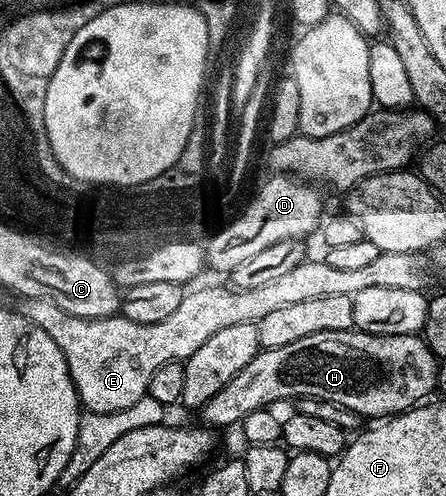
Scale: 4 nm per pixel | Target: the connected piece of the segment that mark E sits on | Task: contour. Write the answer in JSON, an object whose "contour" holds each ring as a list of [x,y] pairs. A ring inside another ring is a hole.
{"contour":[[[382,250],[375,260],[367,266],[357,269],[339,269],[331,267],[326,260],[312,262],[306,260],[298,264],[298,268],[290,268],[283,276],[261,284],[259,288],[237,290],[224,286],[204,286],[201,290],[189,289],[184,295],[182,304],[178,304],[176,311],[166,320],[158,320],[158,324],[138,324],[134,320],[123,316],[111,318],[79,318],[68,314],[58,304],[41,298],[21,297],[19,317],[28,319],[31,325],[42,328],[46,336],[54,344],[58,344],[60,356],[68,365],[68,376],[74,384],[76,395],[80,397],[81,407],[89,414],[105,414],[106,412],[122,412],[122,408],[130,408],[137,400],[142,400],[148,393],[150,379],[154,372],[162,368],[167,362],[179,362],[189,358],[201,344],[206,344],[214,332],[221,328],[231,328],[233,324],[259,323],[262,316],[274,312],[278,308],[287,308],[289,304],[299,304],[301,300],[318,300],[322,296],[355,296],[366,288],[410,288],[423,291],[428,282],[428,274],[424,271],[424,262],[419,253],[386,252]]]}

